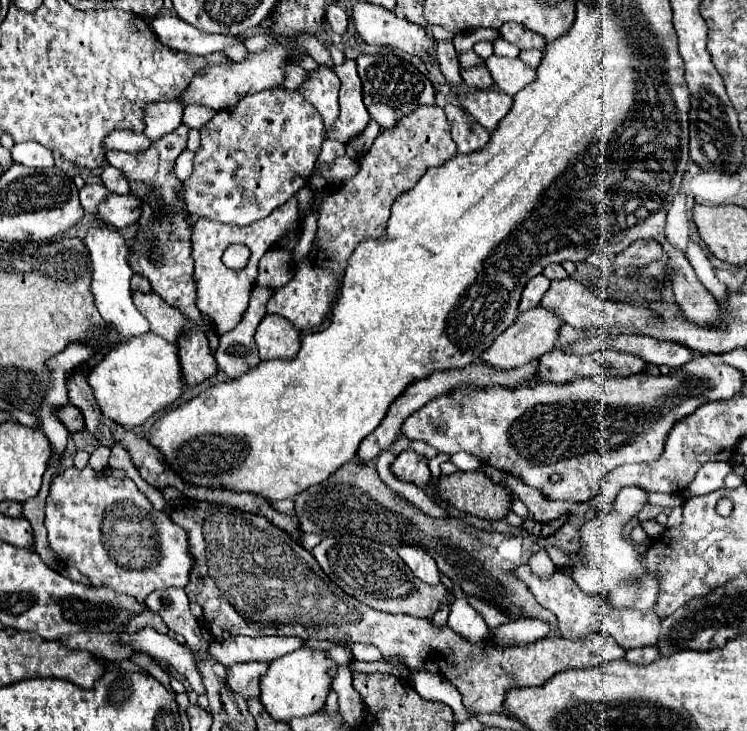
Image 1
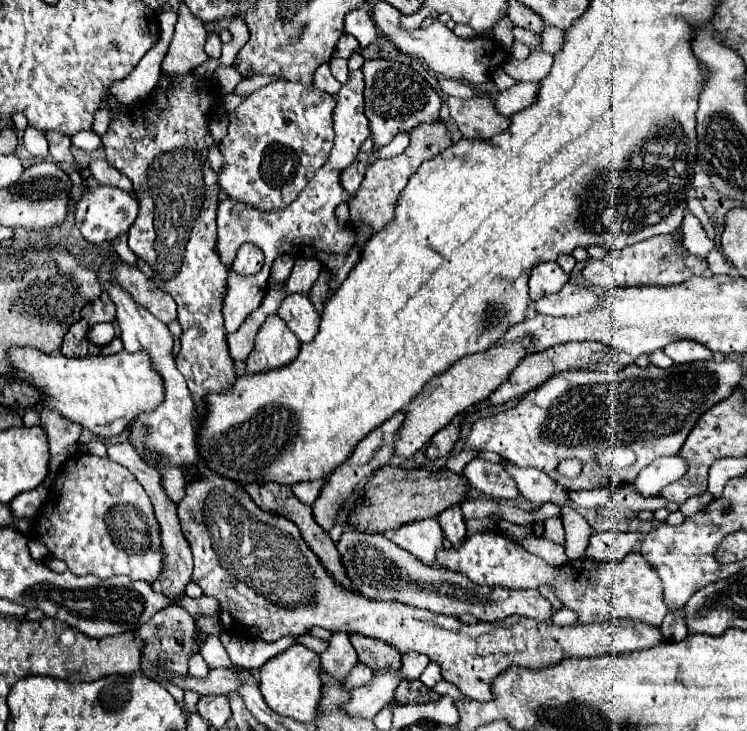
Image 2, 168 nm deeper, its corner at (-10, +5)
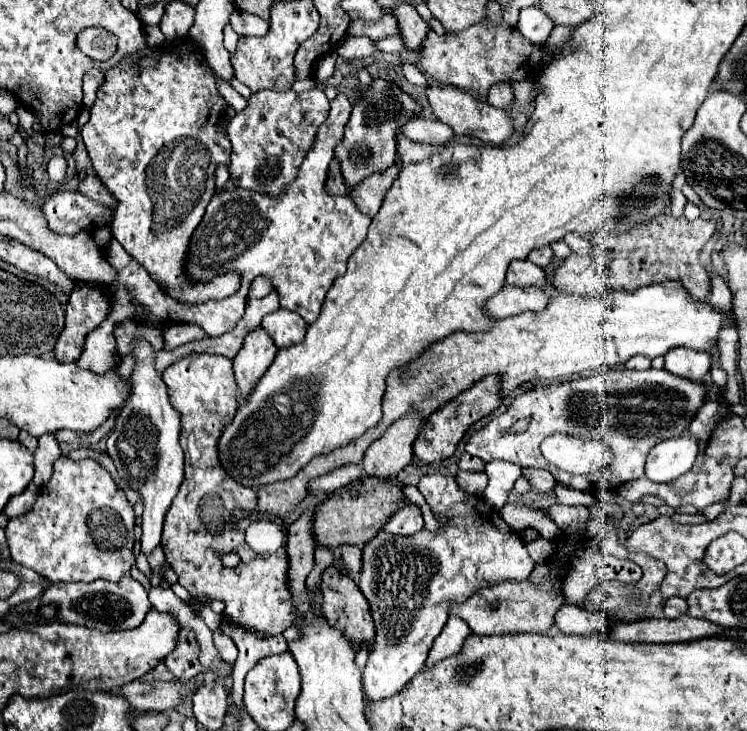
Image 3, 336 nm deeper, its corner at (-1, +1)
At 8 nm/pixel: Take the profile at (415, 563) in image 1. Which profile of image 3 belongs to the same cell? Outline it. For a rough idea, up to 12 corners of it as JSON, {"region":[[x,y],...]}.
{"region":[[403,498],[385,524],[391,534],[409,536],[425,526],[421,508]]}

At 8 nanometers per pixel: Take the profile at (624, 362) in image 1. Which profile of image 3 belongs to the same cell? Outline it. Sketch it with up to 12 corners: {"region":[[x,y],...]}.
{"region":[[487,376],[427,418],[413,442],[423,462],[453,456],[469,426],[501,404]]}

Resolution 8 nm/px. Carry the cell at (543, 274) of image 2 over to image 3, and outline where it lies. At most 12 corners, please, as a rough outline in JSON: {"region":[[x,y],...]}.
{"region":[[529,260],[507,268],[507,284],[537,286],[545,272]]}

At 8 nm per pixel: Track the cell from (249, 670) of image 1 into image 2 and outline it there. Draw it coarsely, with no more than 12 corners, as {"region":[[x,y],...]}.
{"region":[[210,670],[204,680],[170,678],[182,690],[204,694],[234,694],[240,670]]}

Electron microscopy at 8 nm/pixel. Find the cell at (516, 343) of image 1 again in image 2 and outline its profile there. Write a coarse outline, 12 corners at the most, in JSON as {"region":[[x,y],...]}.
{"region":[[528,342],[464,356],[412,400],[396,440],[412,456],[484,402]]}

